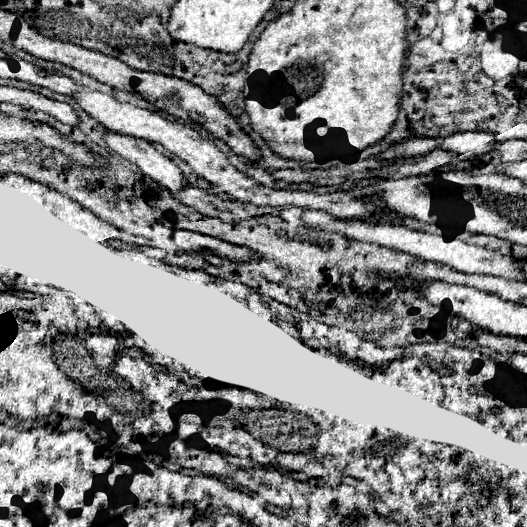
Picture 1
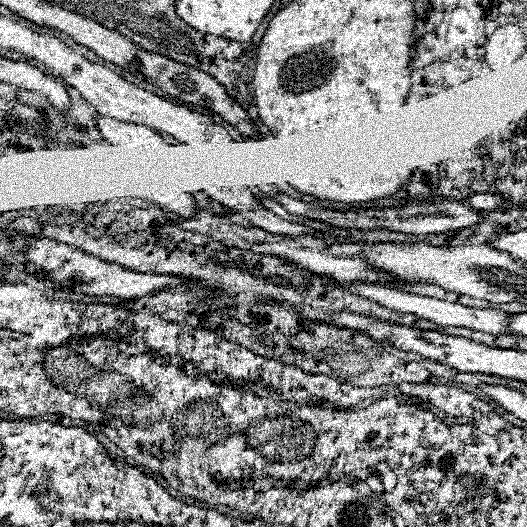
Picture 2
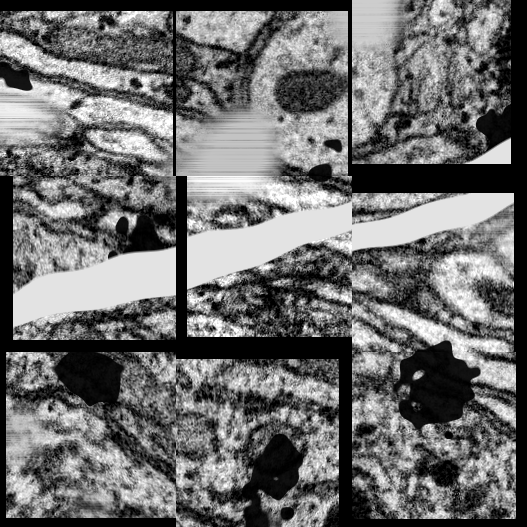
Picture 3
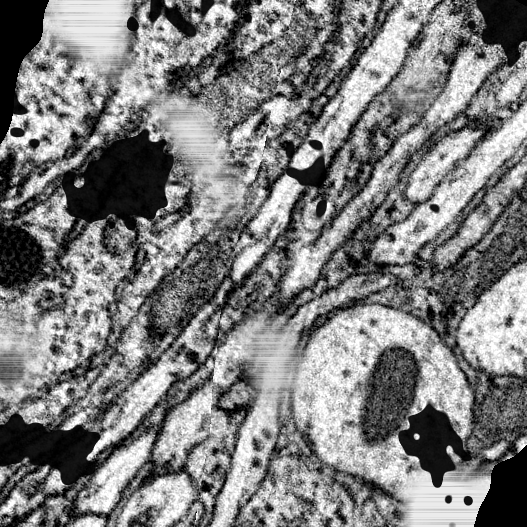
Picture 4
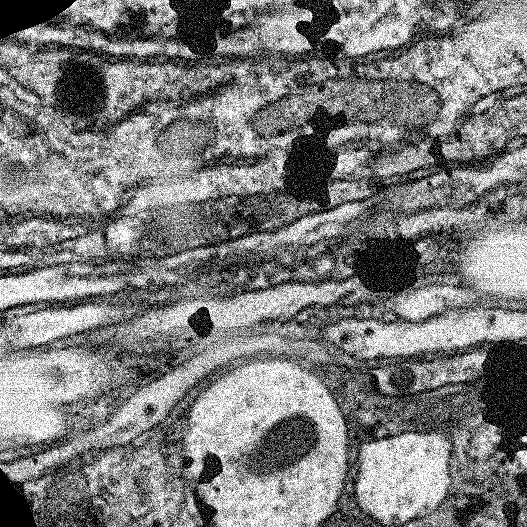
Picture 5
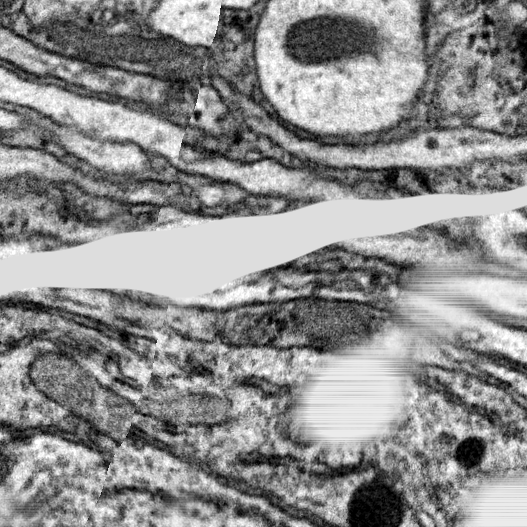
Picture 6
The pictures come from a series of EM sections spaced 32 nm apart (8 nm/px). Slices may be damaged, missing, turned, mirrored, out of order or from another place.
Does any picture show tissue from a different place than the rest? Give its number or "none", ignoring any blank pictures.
none

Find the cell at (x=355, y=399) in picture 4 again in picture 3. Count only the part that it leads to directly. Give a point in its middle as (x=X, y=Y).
(x=330, y=97)

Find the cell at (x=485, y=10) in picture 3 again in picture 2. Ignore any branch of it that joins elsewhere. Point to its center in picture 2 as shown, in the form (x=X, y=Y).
(x=505, y=51)

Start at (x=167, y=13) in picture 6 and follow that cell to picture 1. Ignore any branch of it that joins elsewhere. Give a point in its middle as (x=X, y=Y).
(x=220, y=10)

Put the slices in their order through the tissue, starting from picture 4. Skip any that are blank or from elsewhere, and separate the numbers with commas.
4, 6, 5, 3, 2, 1

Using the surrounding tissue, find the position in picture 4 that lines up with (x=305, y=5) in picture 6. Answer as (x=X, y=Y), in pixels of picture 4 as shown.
(x=431, y=382)

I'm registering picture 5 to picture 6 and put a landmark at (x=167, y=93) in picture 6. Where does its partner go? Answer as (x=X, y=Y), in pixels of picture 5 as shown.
(x=407, y=380)

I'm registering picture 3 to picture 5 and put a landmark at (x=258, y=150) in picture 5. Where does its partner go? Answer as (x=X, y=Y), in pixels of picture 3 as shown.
(x=217, y=406)

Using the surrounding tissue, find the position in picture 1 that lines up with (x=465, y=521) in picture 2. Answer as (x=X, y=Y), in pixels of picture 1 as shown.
(x=477, y=516)

